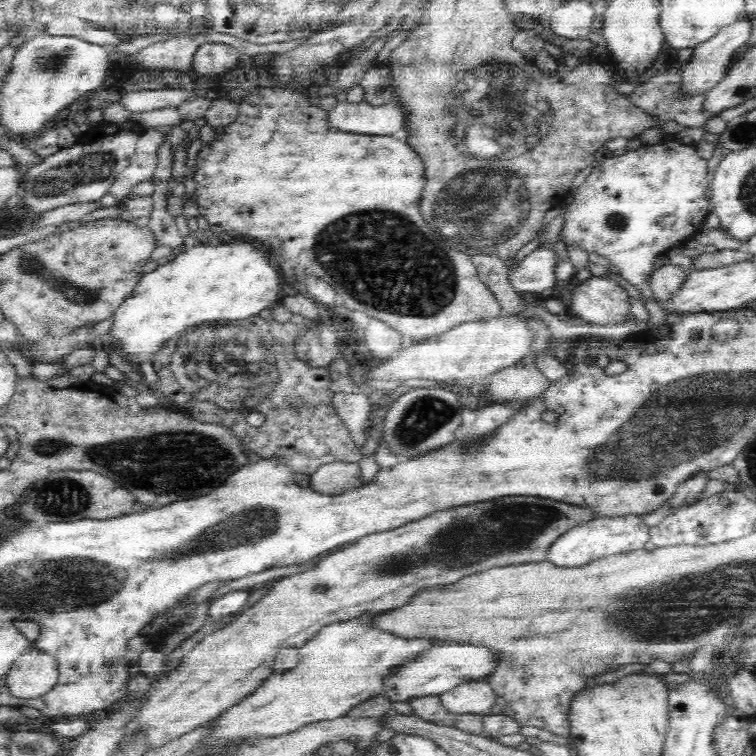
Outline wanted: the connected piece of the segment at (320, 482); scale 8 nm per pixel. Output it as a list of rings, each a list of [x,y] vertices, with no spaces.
[[[336,461],[318,468],[312,474],[309,488],[318,492],[340,494],[362,488],[366,483],[362,479],[358,463]]]

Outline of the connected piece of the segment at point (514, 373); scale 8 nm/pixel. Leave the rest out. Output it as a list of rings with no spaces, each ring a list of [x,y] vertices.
[[[520,359],[514,364],[495,372],[491,383],[486,388],[496,402],[508,402],[508,400],[516,400],[516,398],[527,398],[531,401],[532,398],[538,398],[540,392],[544,392],[548,384],[551,384],[551,382],[548,381],[546,374],[536,362],[522,362],[522,359]]]

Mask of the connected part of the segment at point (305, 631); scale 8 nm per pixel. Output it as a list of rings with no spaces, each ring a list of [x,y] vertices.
[[[532,495],[504,496],[504,498],[496,500],[496,504],[490,504],[490,500],[488,500],[488,502],[476,502],[444,510],[438,510],[436,512],[432,512],[432,514],[428,514],[428,516],[424,516],[424,518],[414,520],[408,524],[402,525],[401,527],[395,528],[394,530],[365,536],[362,540],[351,543],[347,548],[333,552],[312,569],[281,578],[266,595],[264,595],[252,607],[248,608],[244,614],[242,614],[242,616],[240,616],[236,622],[234,622],[234,624],[230,624],[228,628],[222,628],[205,636],[196,645],[192,652],[188,652],[188,654],[184,656],[176,670],[171,671],[168,677],[164,678],[164,680],[160,680],[160,682],[158,682],[154,688],[151,688],[150,700],[148,700],[148,704],[146,704],[142,710],[138,710],[136,720],[132,720],[132,722],[128,724],[128,732],[126,732],[126,736],[124,736],[124,738],[126,738],[134,729],[148,729],[148,735],[150,735],[150,743],[152,743],[152,748],[158,745],[163,745],[164,743],[168,742],[168,740],[172,740],[172,738],[176,738],[182,733],[196,728],[196,725],[202,724],[204,721],[222,715],[222,712],[226,712],[228,708],[236,706],[236,704],[244,700],[244,697],[250,696],[253,692],[256,692],[256,690],[262,686],[264,680],[270,678],[272,673],[275,672],[273,669],[274,660],[280,654],[280,652],[282,652],[282,650],[290,647],[301,648],[304,644],[307,644],[309,640],[312,640],[316,634],[322,630],[322,628],[328,626],[328,624],[348,621],[352,618],[356,619],[360,616],[367,616],[377,611],[383,611],[384,609],[395,607],[396,604],[404,603],[408,596],[410,596],[416,589],[425,586],[460,582],[460,580],[470,576],[471,574],[487,571],[488,569],[494,567],[546,561],[546,553],[552,544],[554,544],[554,540],[556,540],[558,536],[566,534],[568,530],[572,530],[572,528],[576,528],[577,526],[580,526],[580,524],[586,524],[586,522],[592,522],[600,518],[603,518],[603,516],[600,516],[600,513],[597,513],[597,510],[591,505],[569,504],[568,502],[563,502],[562,500],[554,500],[553,498]]]

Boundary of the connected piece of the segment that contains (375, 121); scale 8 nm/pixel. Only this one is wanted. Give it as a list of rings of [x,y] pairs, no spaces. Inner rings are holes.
[[[337,103],[324,113],[331,131],[356,134],[401,134],[402,113],[392,103],[372,106],[368,103]]]

